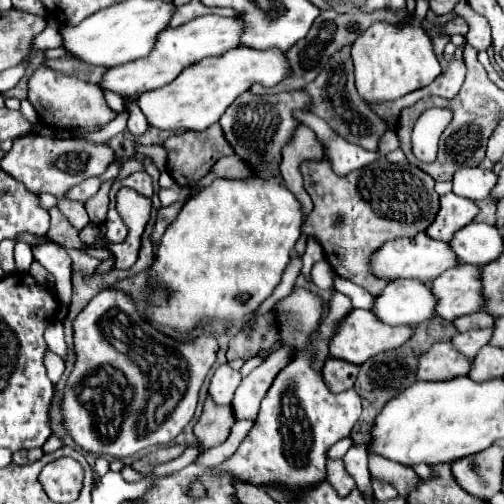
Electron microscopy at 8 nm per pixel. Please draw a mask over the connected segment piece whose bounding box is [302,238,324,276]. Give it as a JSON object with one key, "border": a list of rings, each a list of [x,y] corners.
{"border":[[[308,238],[308,246],[306,246],[306,252],[304,252],[304,256],[302,256],[302,260],[304,260],[302,272],[304,272],[306,276],[310,276],[312,264],[314,264],[316,260],[322,260],[322,258],[324,258],[322,246],[316,242],[316,238]]]}

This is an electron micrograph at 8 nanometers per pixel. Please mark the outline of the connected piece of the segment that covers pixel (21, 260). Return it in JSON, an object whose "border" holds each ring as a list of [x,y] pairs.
{"border":[[[16,242],[16,248],[14,248],[14,258],[16,258],[16,266],[20,272],[28,272],[30,270],[30,264],[32,264],[32,248],[30,244],[26,242]]]}

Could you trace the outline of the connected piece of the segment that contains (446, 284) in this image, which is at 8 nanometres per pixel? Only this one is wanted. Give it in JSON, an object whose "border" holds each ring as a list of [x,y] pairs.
{"border":[[[458,264],[440,274],[432,280],[430,290],[436,294],[436,314],[450,322],[458,316],[480,312],[484,302],[480,294],[480,270],[468,264]]]}

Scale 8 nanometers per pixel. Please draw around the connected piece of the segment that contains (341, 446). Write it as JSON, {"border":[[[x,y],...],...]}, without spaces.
{"border":[[[344,438],[344,440],[336,442],[336,444],[328,450],[328,458],[342,458],[342,456],[348,452],[350,446],[352,446],[352,440],[350,440],[350,438]]]}

